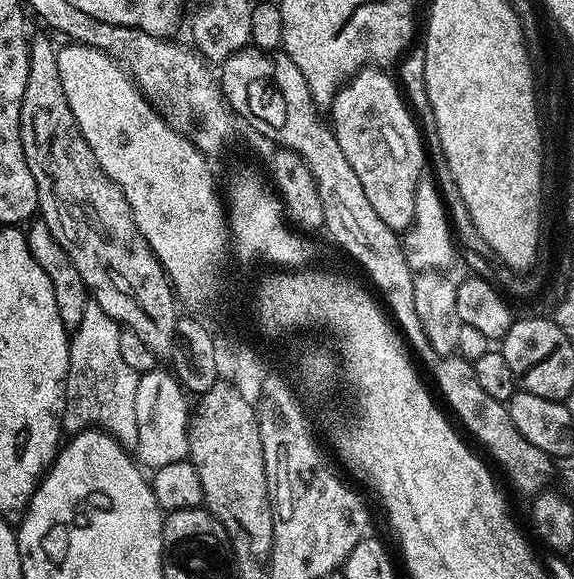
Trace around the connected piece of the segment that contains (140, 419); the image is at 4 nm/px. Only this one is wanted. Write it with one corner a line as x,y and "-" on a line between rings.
154,368
140,375
135,388
135,421
139,427
139,440
135,458
150,471
163,468
163,464
184,462
189,456
189,419
191,404
185,400
186,391
167,369

